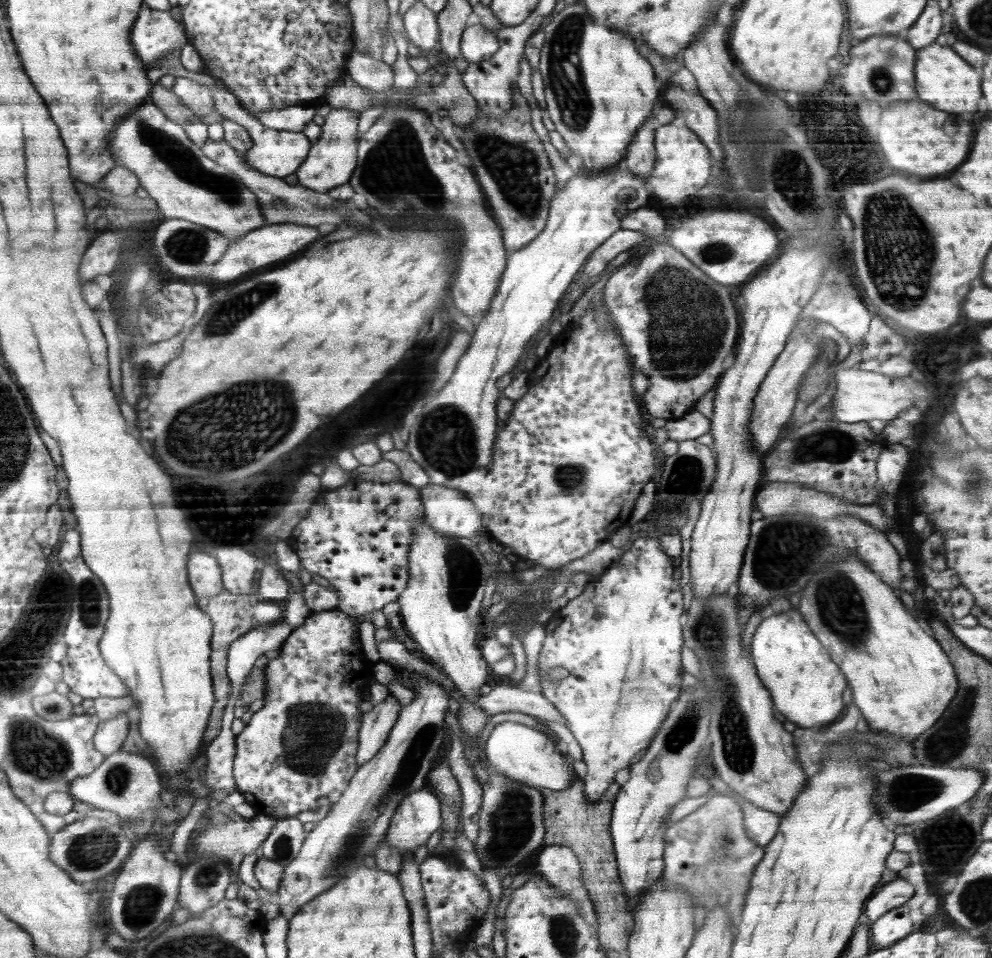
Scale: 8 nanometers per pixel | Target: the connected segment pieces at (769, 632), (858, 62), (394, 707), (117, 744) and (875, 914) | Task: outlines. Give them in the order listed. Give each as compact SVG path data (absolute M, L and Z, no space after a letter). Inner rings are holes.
M796 607L786 614L768 612L756 628L750 648L759 678L771 694L776 694L776 710L782 712L786 722L798 728L816 728L816 724L832 724L842 712L846 678Z
M903 34L876 35L862 40L858 46L848 52L850 62L844 66L842 86L850 96L864 96L864 100L876 100L878 104L890 104L896 100L916 98L914 67L916 62L915 48Z
M392 694L378 703L370 712L364 713L363 723L359 729L360 766L377 756L387 744L392 728L399 719L402 706Z
M124 713L124 715L99 724L94 736L95 749L102 751L105 757L121 750L131 720L132 715Z
M898 877L873 893L871 900L867 902L866 916L870 922L877 921L889 910L906 903L912 896L914 896L914 886L906 879Z

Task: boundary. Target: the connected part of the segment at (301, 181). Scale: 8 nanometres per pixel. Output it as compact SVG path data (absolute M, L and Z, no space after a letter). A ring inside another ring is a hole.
M332 109L326 116L324 125L321 126L321 135L312 144L303 165L295 174L298 177L298 185L316 190L320 193L328 193L328 190L350 182L350 176L356 169L356 144L358 142L358 112L349 109Z

